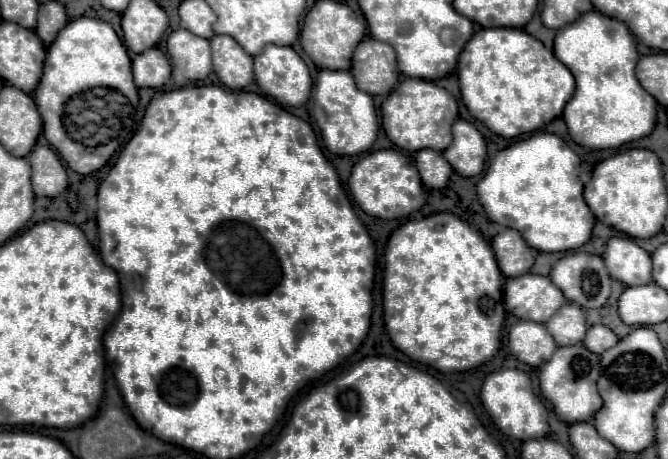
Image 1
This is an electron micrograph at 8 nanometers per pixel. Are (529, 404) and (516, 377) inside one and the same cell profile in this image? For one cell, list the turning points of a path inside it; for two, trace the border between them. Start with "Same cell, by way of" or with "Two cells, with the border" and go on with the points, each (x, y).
Same cell, by way of (511, 392)

